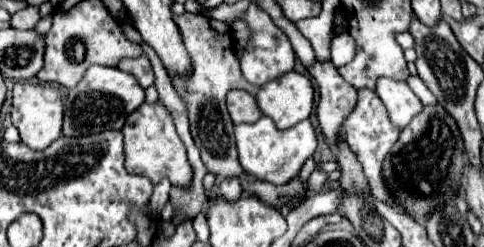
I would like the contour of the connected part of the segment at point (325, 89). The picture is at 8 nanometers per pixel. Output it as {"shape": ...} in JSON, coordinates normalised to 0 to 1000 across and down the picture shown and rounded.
{"shape":[[[651,243],[634,283],[659,340],[655,486],[663,534],[676,551],[676,575],[692,591],[713,478],[738,421],[738,364],[709,324],[684,251]]]}

